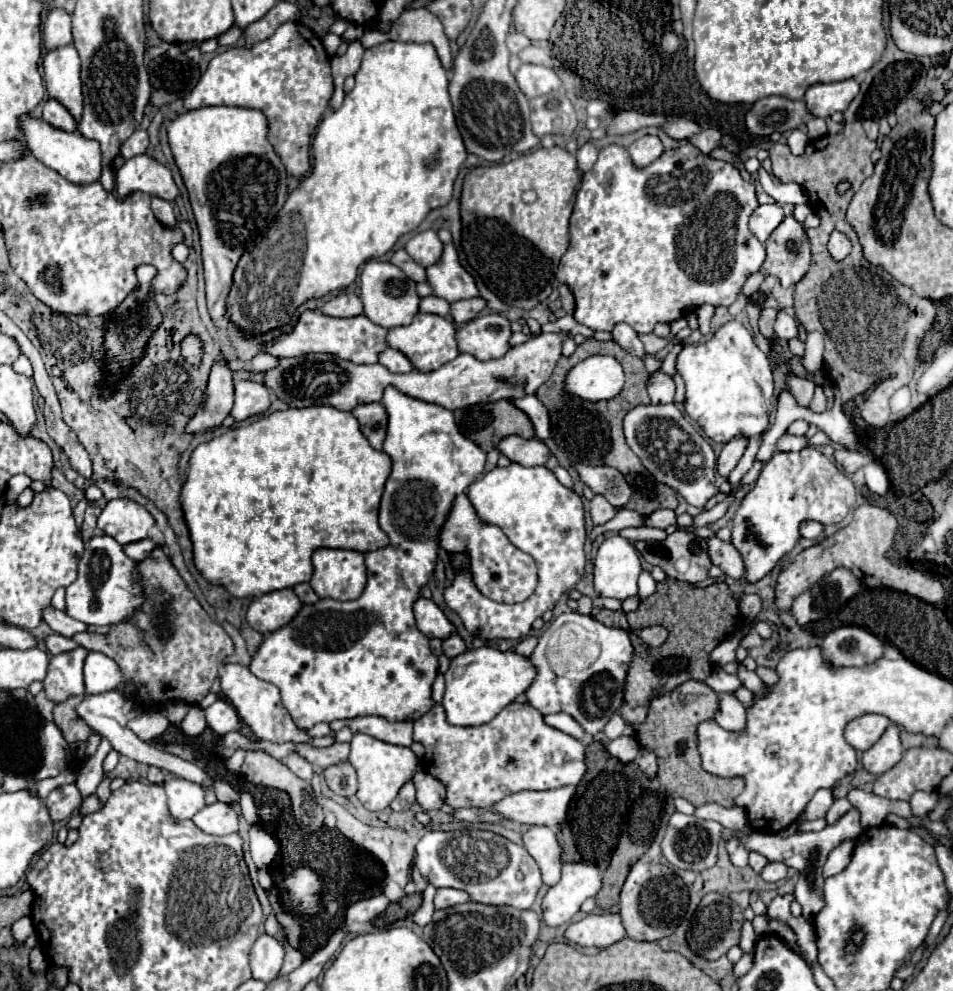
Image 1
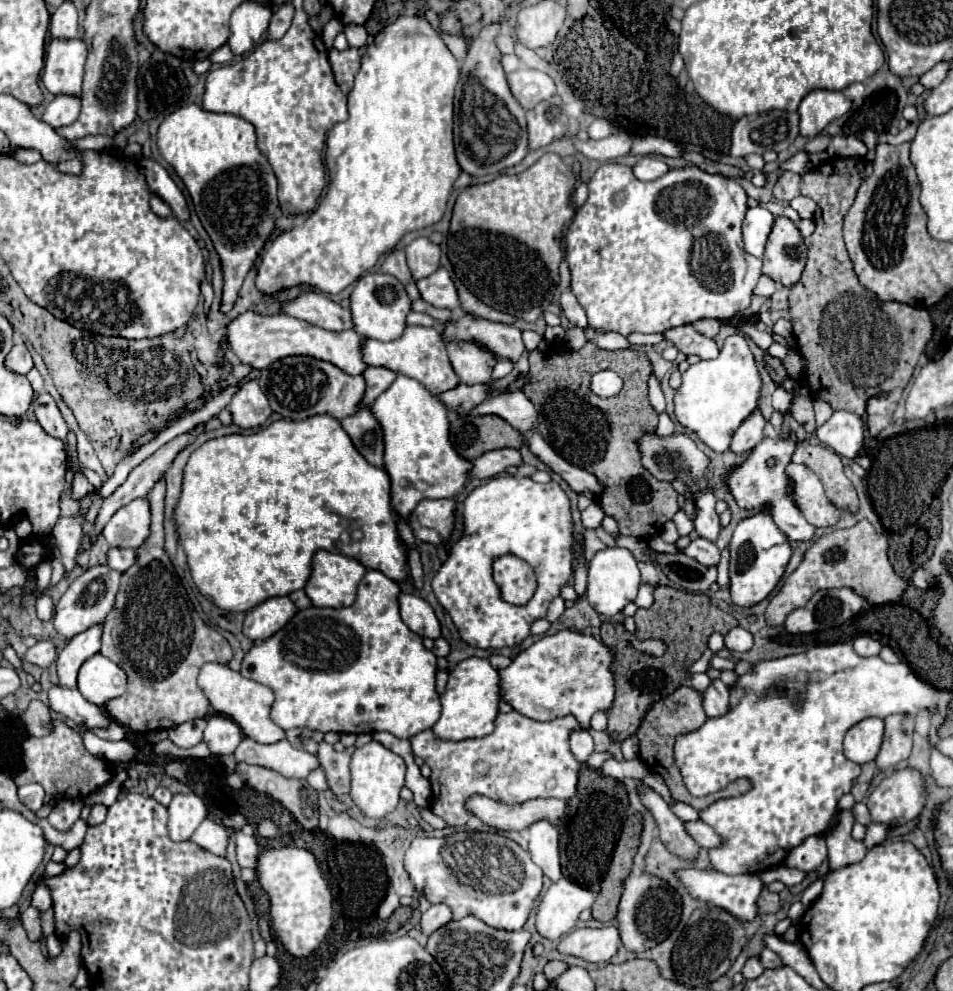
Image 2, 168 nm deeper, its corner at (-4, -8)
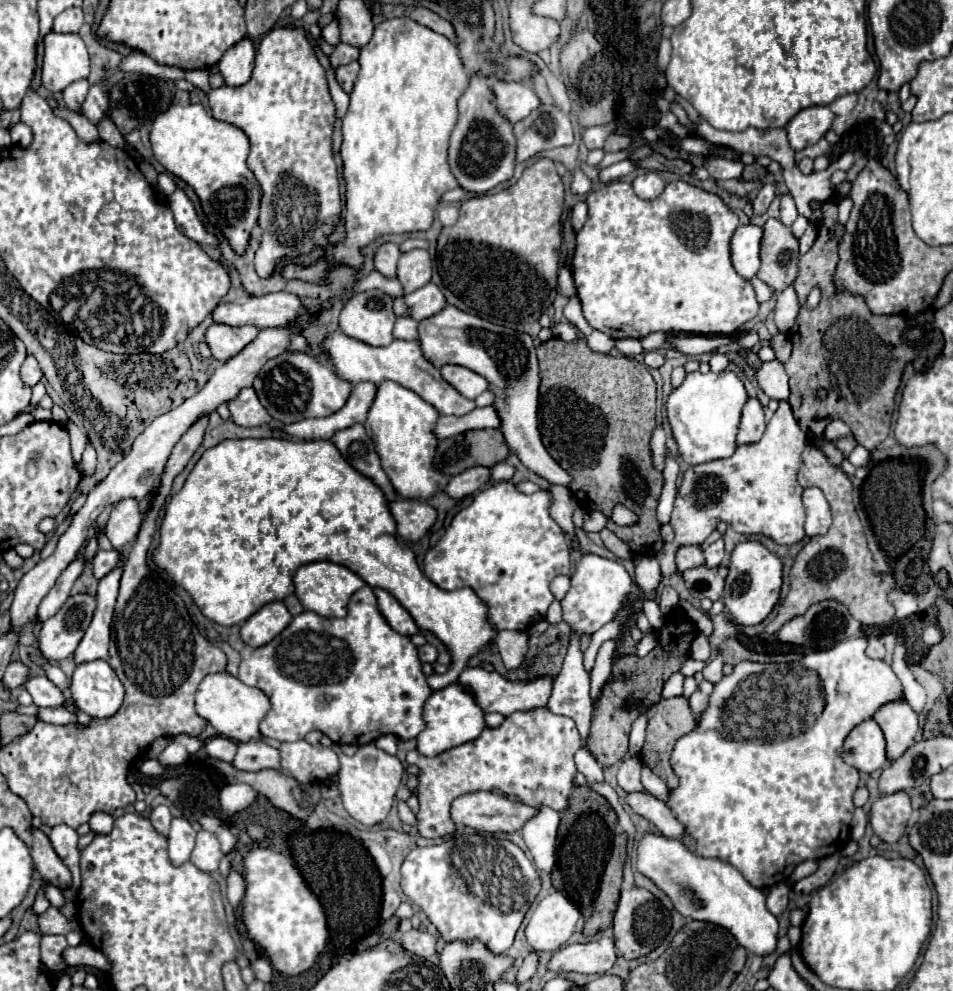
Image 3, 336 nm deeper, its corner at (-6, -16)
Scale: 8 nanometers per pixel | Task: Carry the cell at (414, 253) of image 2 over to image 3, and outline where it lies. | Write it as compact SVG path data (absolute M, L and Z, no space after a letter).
M410 250L398 260L398 280L404 286L404 292L410 294L426 286L432 278L432 258L428 250Z

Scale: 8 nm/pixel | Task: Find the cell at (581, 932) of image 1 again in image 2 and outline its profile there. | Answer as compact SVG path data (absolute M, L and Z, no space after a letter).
M616 926L608 928L578 928L566 934L560 944L558 952L566 956L576 956L592 964L608 962L620 944L620 934Z

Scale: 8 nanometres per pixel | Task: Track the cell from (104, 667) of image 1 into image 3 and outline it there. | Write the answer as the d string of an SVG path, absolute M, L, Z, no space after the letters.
M106 660L80 664L72 676L74 704L92 718L116 714L124 700L124 686Z

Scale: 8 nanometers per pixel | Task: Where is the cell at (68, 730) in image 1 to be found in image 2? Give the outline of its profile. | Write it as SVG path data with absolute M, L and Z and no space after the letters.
M32 700L28 704L28 708L18 716L18 720L30 736L44 736L52 724L50 712L48 712L46 704L42 704L40 700Z

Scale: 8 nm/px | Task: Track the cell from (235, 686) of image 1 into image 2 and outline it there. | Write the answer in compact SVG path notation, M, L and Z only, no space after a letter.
M204 664L198 674L198 686L202 688L210 706L218 714L230 716L248 738L252 738L260 744L274 744L284 738L284 730L278 728L270 720L270 706L274 702L274 694L270 692L270 688L244 678L240 672L230 670L226 664Z

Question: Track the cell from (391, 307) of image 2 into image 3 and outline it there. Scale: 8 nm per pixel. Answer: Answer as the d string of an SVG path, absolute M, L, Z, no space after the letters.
M380 290L354 294L340 312L342 332L370 346L388 346L394 340L394 324L392 298Z

